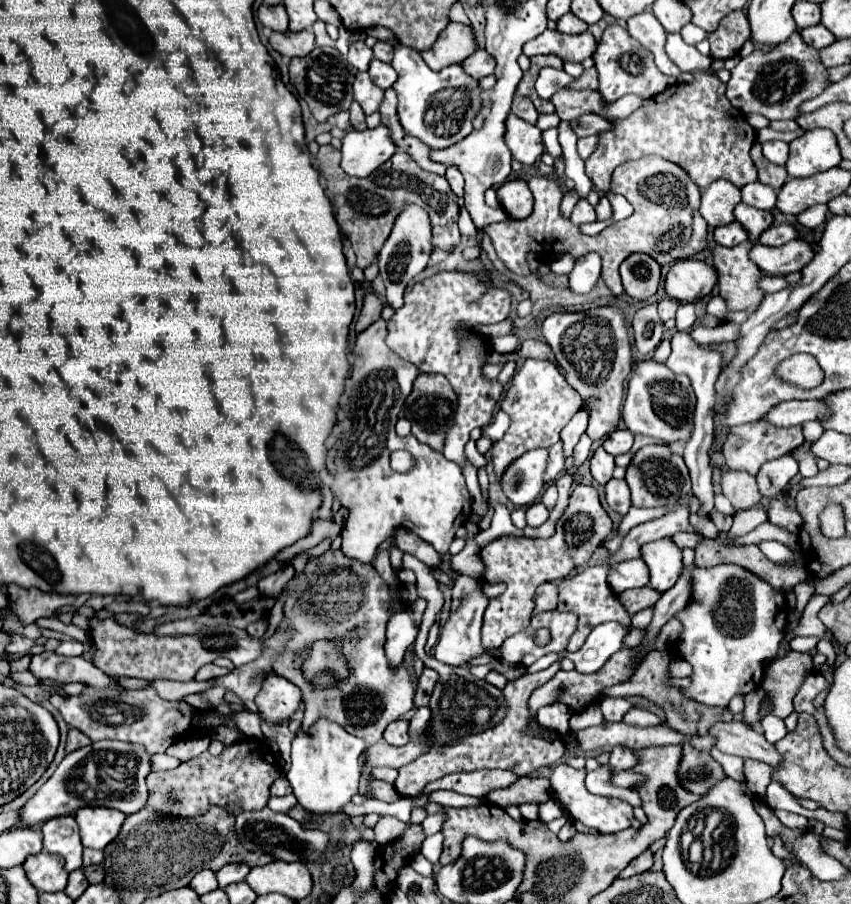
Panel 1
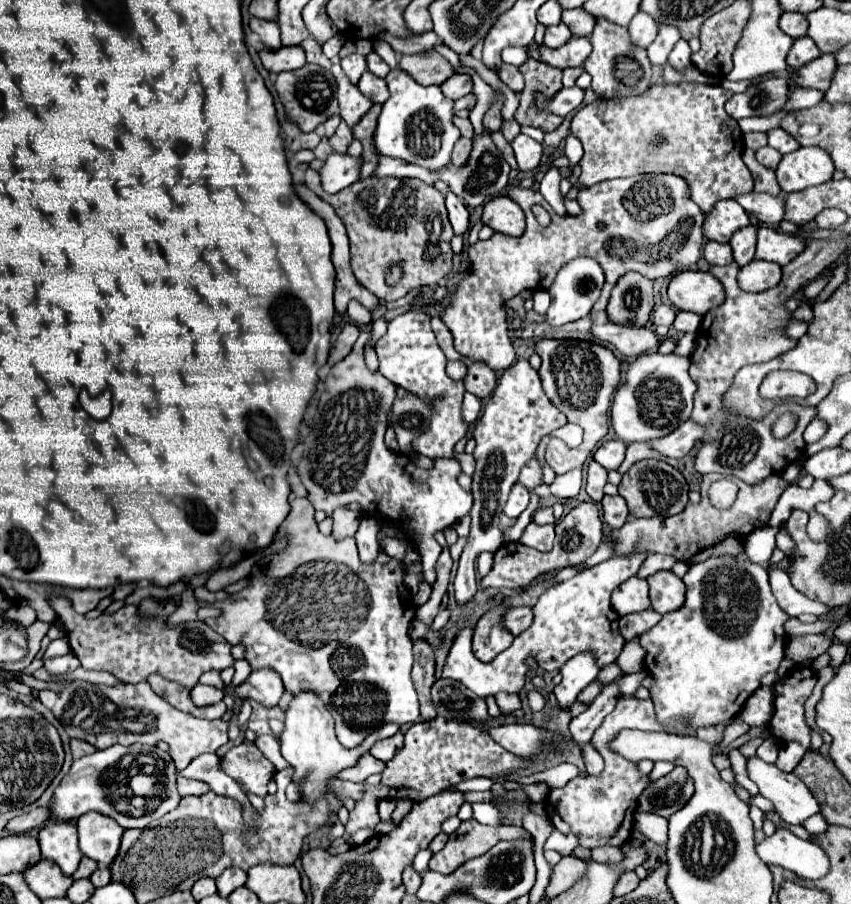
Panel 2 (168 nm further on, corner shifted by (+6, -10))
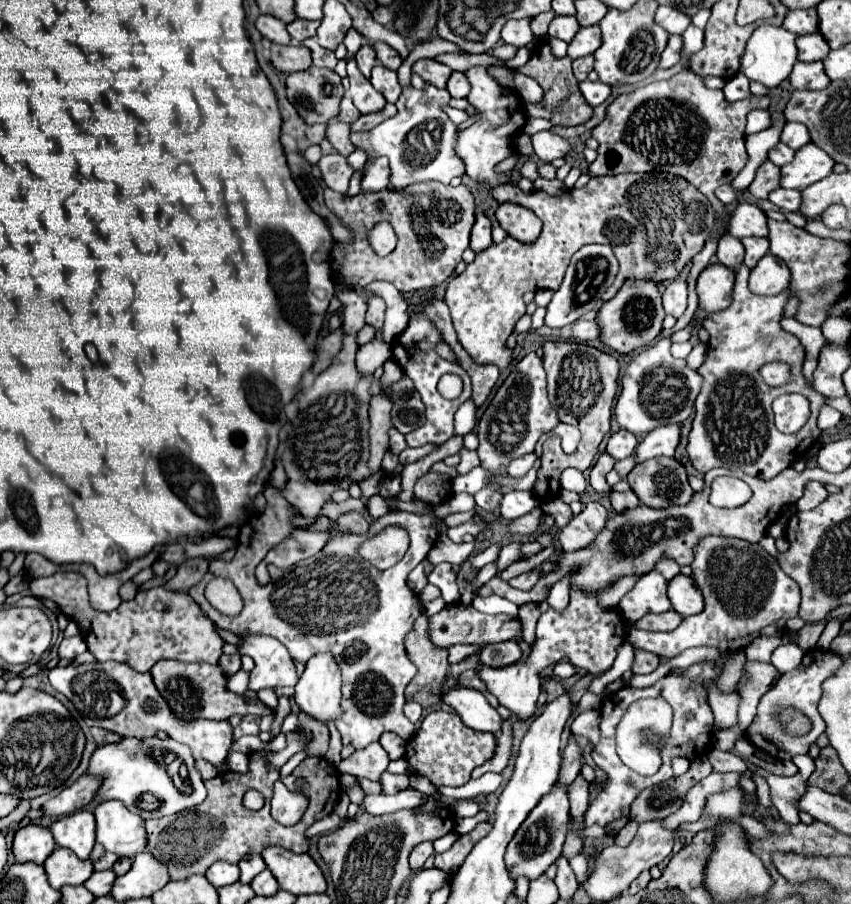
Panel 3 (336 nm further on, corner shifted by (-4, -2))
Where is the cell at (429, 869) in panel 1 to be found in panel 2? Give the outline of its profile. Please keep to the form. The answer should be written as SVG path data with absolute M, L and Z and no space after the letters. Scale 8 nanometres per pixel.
M424 849L424 851L420 851L418 855L416 855L416 859L414 859L414 869L418 871L418 873L424 873L426 869L428 869L428 861L430 861L430 857L432 857L434 853L430 851L430 849Z

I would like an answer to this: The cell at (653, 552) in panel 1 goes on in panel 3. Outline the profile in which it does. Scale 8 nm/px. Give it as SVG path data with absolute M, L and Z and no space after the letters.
M682 573L668 581L668 599L672 603L672 609L684 617L696 615L704 607L702 591L698 589L692 577L682 575Z

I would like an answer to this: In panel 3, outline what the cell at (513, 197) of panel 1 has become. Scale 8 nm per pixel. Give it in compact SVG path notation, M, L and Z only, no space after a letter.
M500 203L496 209L496 219L510 237L522 243L534 241L542 229L542 221L530 209L518 203Z

